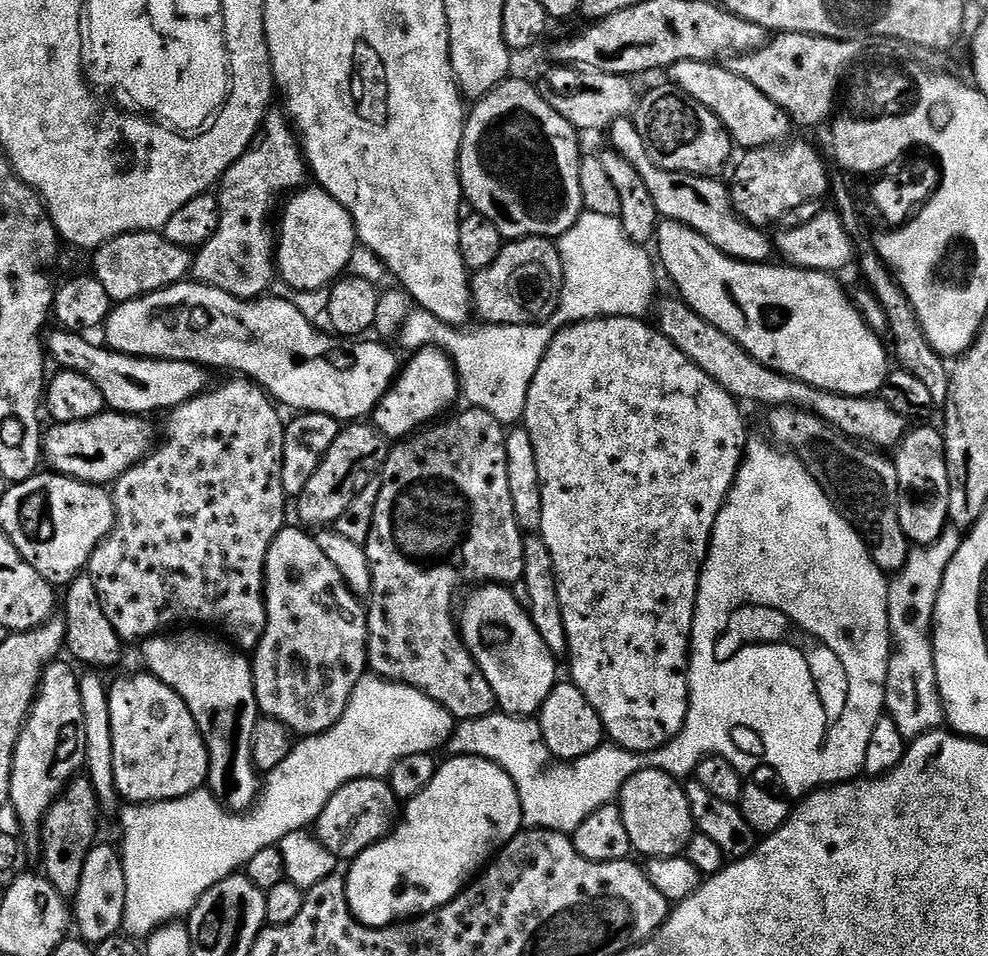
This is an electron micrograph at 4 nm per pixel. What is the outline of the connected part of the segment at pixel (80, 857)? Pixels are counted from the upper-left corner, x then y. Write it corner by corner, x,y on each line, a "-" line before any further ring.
77,778
64,789
64,793
50,806
40,825
38,839
44,843
43,875
66,898
75,898
78,894
78,882
82,882
82,866
86,866
86,854
90,854
92,845
97,843
96,819
102,816
99,800
92,781

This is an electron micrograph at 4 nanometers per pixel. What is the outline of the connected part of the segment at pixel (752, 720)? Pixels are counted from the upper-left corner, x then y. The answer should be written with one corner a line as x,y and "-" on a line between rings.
752,438
747,441
736,480
718,514
718,522
714,522
708,557
705,558
700,571
698,598
692,623
692,646
688,657
688,713
682,730
669,744
647,754
637,754
627,752
625,748
620,748
617,744
605,742
590,754
577,760
553,762
552,753
549,752
548,747
544,745
543,738
540,737
539,719
509,716
497,710
490,716
457,723
452,739
446,745
447,751
450,750
449,753
452,756
481,756
494,762
502,770
506,770
506,774
510,774
510,778
518,790
524,824
528,828
548,828
552,832
571,834
583,820
590,818
590,814
594,814
594,810
613,803
619,797
625,782
634,778
634,774
638,774
640,769
657,768
677,778
691,777
695,773
696,767
708,756
726,758
726,762
730,762
730,766
734,766
742,774
749,774
748,772
765,764
766,767
776,771
777,778
784,783
785,790
783,789
783,791
789,797
796,796
795,798
803,798
834,784
846,784
849,780
857,779
863,773
866,762
866,745
870,743
870,737
874,735
874,726
878,726
881,716
886,712
884,707
886,674
888,673
888,663
892,657
892,631
888,617
890,580
886,573
876,565
874,558
870,558
870,550
864,545
860,533
848,525
846,518
842,518
840,511
832,505
830,498
822,490
822,486
818,486
818,482
814,482
814,478
806,470
803,462
793,456
791,452
781,450
775,443
764,440

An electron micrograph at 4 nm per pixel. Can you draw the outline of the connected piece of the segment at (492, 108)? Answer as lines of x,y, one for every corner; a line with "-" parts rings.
515,78
503,80
493,92
486,94
471,105
464,121
464,137
460,147
460,189
464,191
467,207
469,204
472,207
469,209
477,216
490,218
490,222
494,222
494,226
498,226
498,230
508,242
525,240
531,236
543,236
545,238
564,236
566,230
570,230
570,226
574,226
574,222
578,222
580,213
584,211
582,186
578,186
578,170
582,159
580,139
582,136
577,128
570,122
566,122
566,118
562,118
562,114
558,114
558,110
554,110
550,106
550,102
546,102
546,98
542,98
539,87
535,83
527,84
526,81
515,80

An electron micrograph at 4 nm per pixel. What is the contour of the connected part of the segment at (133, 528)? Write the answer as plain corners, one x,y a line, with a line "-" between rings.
232,378
232,381
230,381
229,384
224,384
221,388
215,388
215,386
209,387
202,395
196,396
192,400
188,400
182,406
171,409
171,411
163,417
163,420
165,419
164,432
162,428
162,439
159,443
153,447
152,451
148,453
147,458
145,458
141,464
136,464
130,470
126,470
126,474
122,474
114,481
114,487
111,489
111,493
112,501
116,507
116,525
112,528
111,534
109,534
109,536
107,536
107,538
104,539
94,550
94,554
88,560
86,572
87,575
92,577
92,581
96,584
98,598
106,610
106,618
110,620
110,626
112,626
116,633
120,635
121,640
125,642
131,642
131,640
143,642
151,637
161,635
161,633
165,630
171,629
173,626
208,626
204,624
213,624
214,627
221,628
221,630
225,632
223,635
227,637
237,649
254,650
259,646
262,634
266,630
266,606
264,605
264,567
266,566
266,554
270,550
274,538
278,538
280,531
286,527
286,520
284,520
284,503
286,503
286,497
284,494
284,487
282,486
282,446
284,445
286,420
285,417
280,417
279,411
281,412
281,409
277,407
272,397
269,396
259,384
247,378

